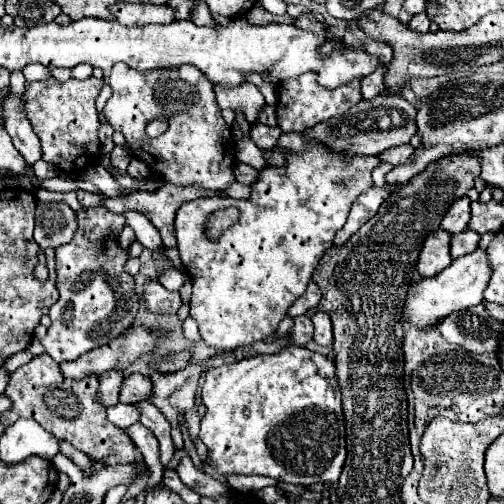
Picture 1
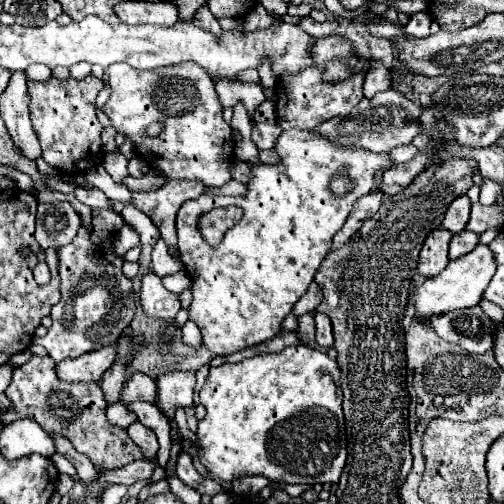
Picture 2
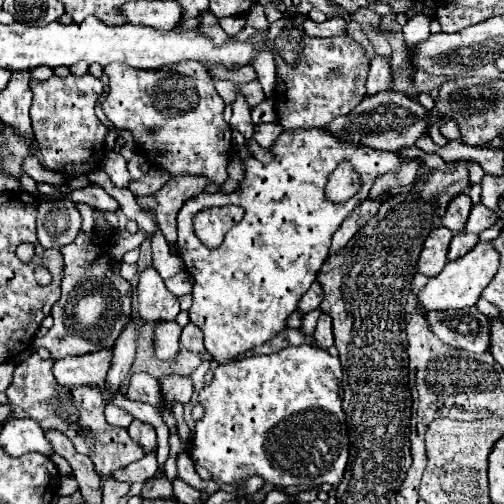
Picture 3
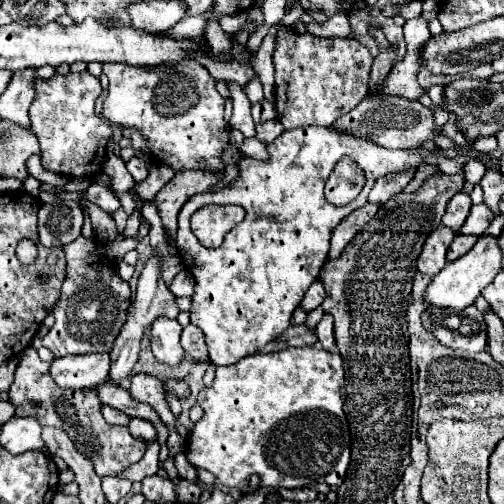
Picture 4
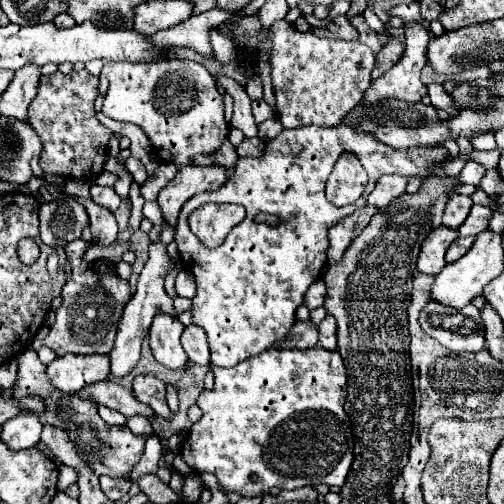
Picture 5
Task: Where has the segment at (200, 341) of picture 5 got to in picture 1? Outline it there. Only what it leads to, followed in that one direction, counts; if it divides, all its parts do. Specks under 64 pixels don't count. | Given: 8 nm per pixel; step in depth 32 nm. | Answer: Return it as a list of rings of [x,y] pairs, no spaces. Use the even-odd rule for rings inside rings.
[[[186,318],[184,324],[182,324],[182,328],[184,328],[184,338],[186,338],[186,340],[190,340],[190,342],[198,342],[198,340],[200,340],[198,324],[196,324],[192,318]]]

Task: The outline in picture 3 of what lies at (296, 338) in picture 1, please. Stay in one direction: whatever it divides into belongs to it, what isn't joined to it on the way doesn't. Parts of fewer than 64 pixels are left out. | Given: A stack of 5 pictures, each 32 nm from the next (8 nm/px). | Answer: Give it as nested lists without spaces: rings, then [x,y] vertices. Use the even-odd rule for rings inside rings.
[[[312,310],[308,314],[304,314],[304,320],[302,320],[302,328],[306,334],[314,334],[314,328],[318,324],[318,318],[320,318],[320,310]]]

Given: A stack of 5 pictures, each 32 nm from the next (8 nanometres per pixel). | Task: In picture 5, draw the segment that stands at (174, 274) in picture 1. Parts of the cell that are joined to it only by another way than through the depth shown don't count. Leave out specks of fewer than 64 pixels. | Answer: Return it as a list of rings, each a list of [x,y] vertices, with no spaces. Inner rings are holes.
[[[188,270],[178,272],[178,276],[176,276],[176,292],[178,292],[178,296],[184,296],[184,298],[196,296],[196,278],[192,276],[192,272],[188,272]]]

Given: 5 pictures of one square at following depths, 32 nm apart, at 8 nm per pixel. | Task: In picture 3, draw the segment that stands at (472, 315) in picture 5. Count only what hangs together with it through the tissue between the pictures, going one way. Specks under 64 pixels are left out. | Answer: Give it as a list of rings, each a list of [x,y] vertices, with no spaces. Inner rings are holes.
[[[476,306],[460,312],[428,312],[428,328],[448,346],[482,354],[490,342],[490,322]]]

